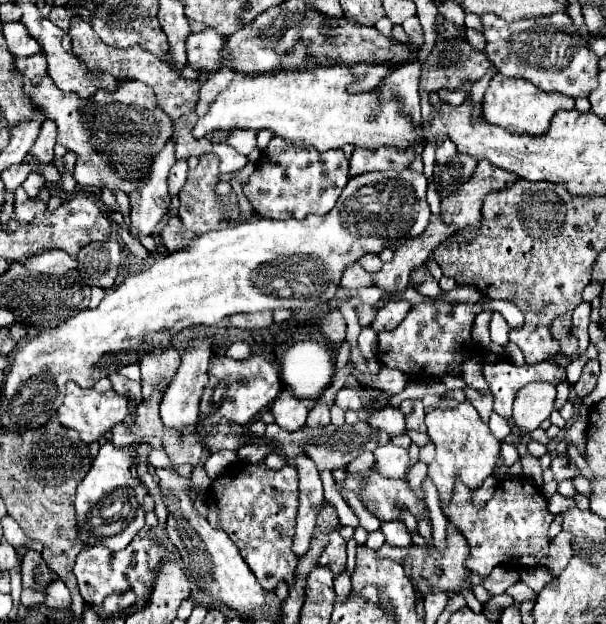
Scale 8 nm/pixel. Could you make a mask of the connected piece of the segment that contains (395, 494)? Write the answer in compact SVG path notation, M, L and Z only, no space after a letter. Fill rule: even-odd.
M375 470L371 474L371 478L365 482L363 490L359 488L359 480L355 480L351 476L347 476L345 486L337 486L337 488L339 490L343 490L343 488L353 490L363 500L365 508L383 522L399 520L399 508L395 506L395 502L401 502L417 520L421 516L429 516L429 512L423 510L425 502L419 500L403 480L383 478Z

